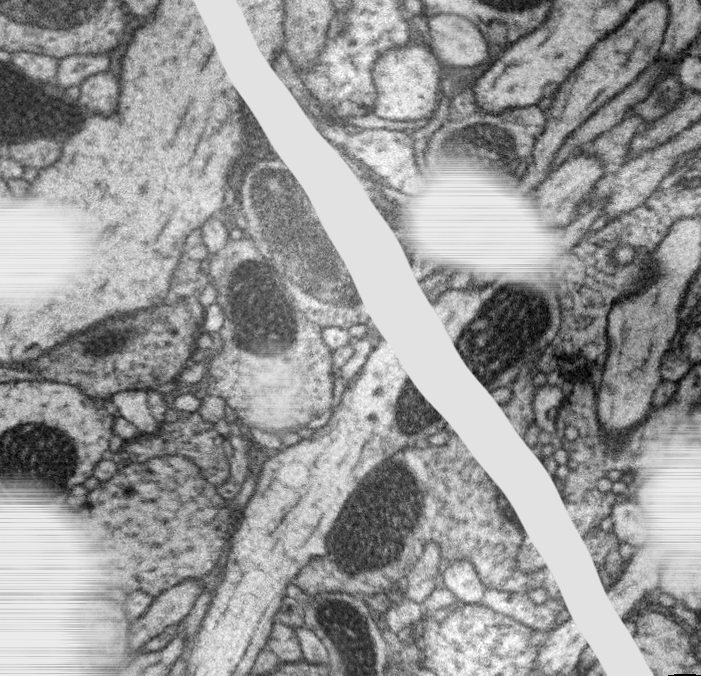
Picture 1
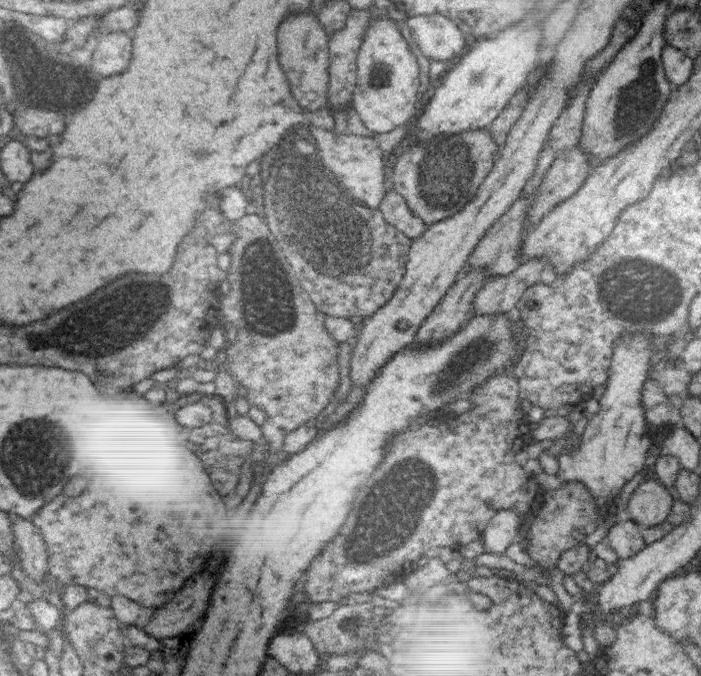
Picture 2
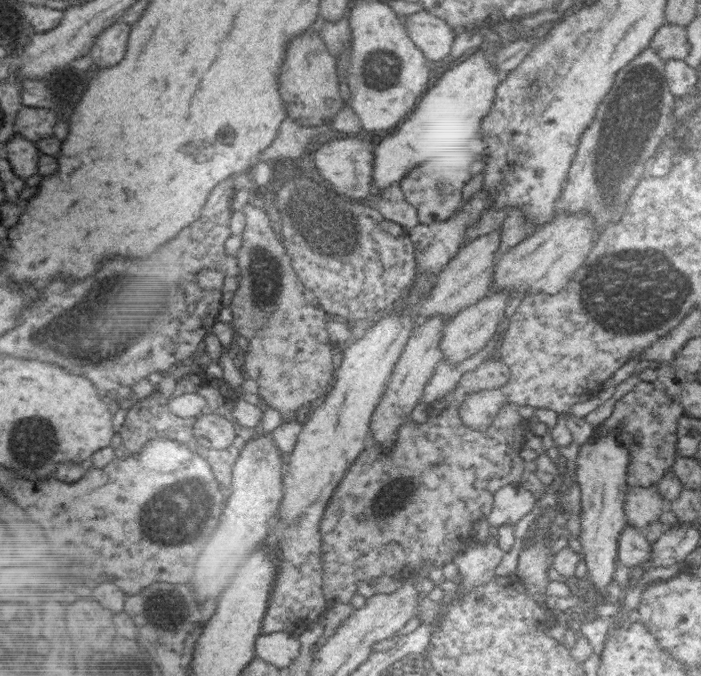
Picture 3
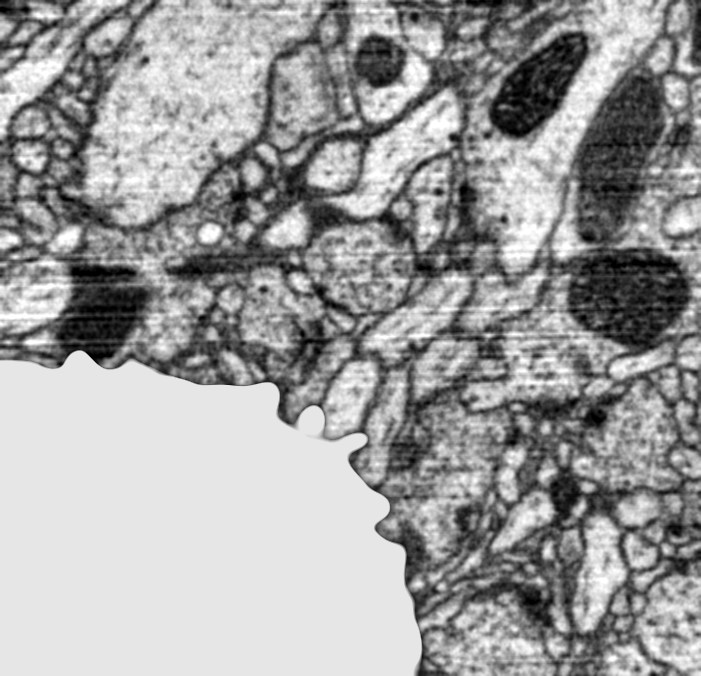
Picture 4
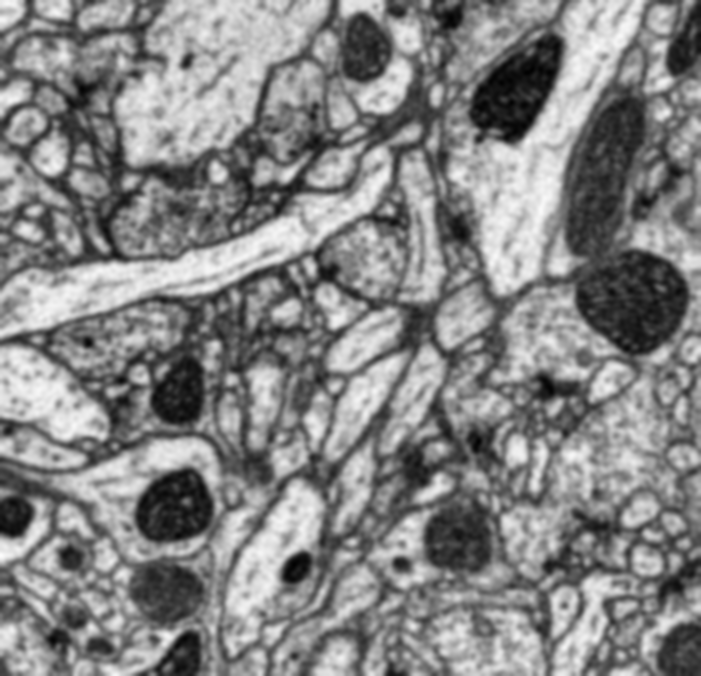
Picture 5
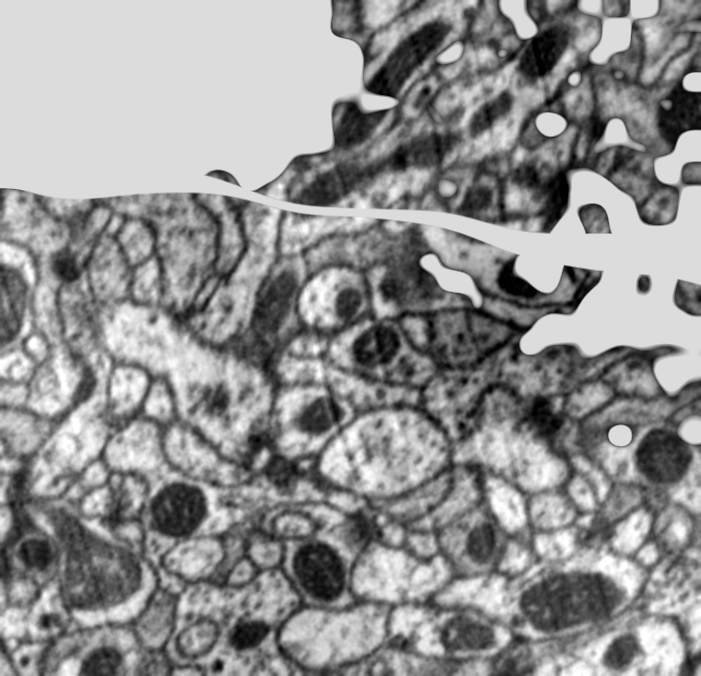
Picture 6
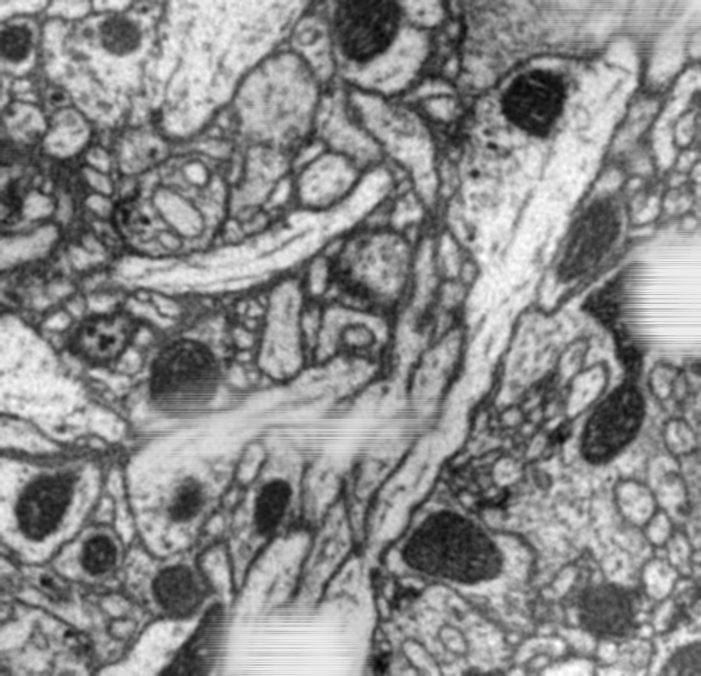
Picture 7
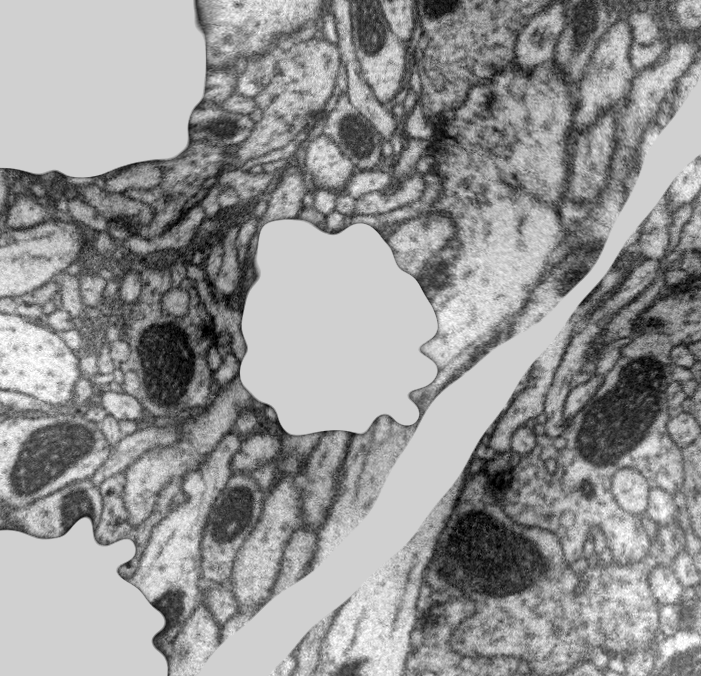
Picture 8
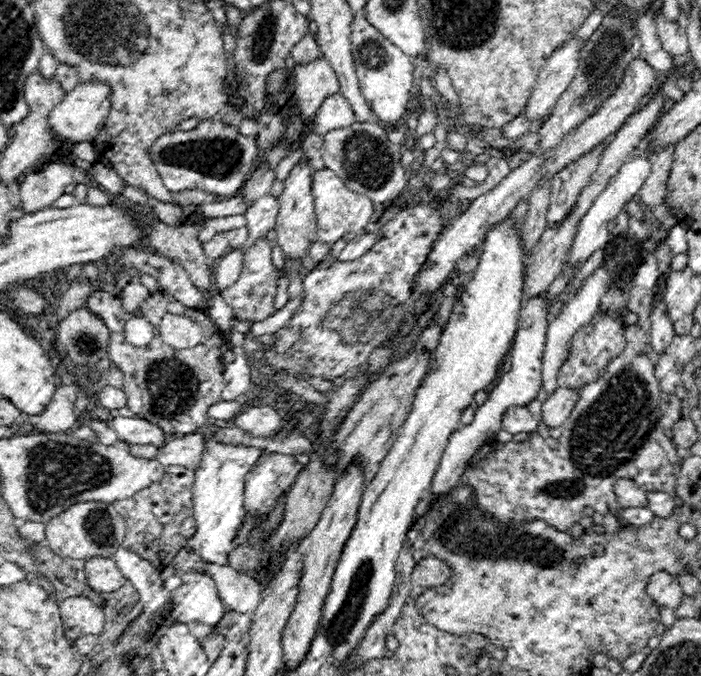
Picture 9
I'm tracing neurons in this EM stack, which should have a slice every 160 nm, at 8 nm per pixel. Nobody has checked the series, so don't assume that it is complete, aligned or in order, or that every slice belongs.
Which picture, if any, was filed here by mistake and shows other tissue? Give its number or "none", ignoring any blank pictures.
6

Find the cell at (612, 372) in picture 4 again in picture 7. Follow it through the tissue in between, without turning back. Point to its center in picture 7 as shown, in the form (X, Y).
(586, 387)

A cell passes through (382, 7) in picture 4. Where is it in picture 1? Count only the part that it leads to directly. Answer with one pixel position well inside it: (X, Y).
(408, 77)

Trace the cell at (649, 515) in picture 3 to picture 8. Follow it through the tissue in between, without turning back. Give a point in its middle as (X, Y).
(631, 489)

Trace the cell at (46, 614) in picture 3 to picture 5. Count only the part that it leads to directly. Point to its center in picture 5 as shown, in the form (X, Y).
(42, 586)

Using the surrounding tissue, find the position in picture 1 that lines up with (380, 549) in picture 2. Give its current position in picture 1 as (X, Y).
(366, 556)

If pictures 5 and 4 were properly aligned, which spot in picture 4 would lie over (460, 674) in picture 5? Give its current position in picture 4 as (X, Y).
(451, 669)

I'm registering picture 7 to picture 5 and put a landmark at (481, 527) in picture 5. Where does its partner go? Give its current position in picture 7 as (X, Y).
(466, 541)

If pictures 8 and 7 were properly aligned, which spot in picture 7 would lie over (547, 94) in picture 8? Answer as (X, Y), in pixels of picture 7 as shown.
(587, 103)

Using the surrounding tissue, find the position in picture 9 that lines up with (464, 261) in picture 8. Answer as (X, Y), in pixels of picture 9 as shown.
(481, 264)

